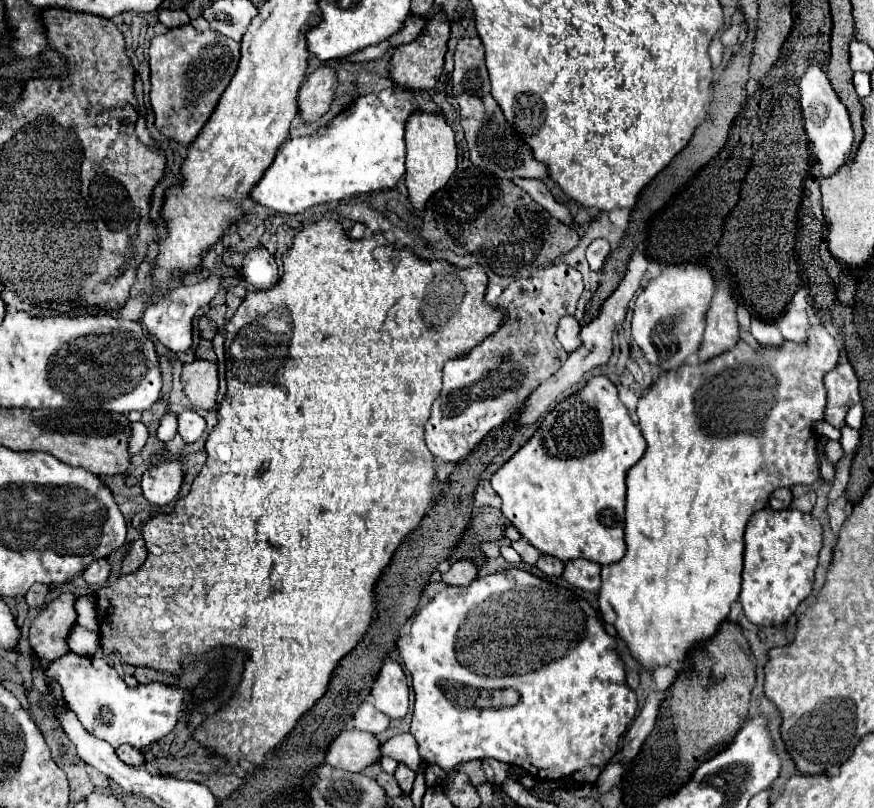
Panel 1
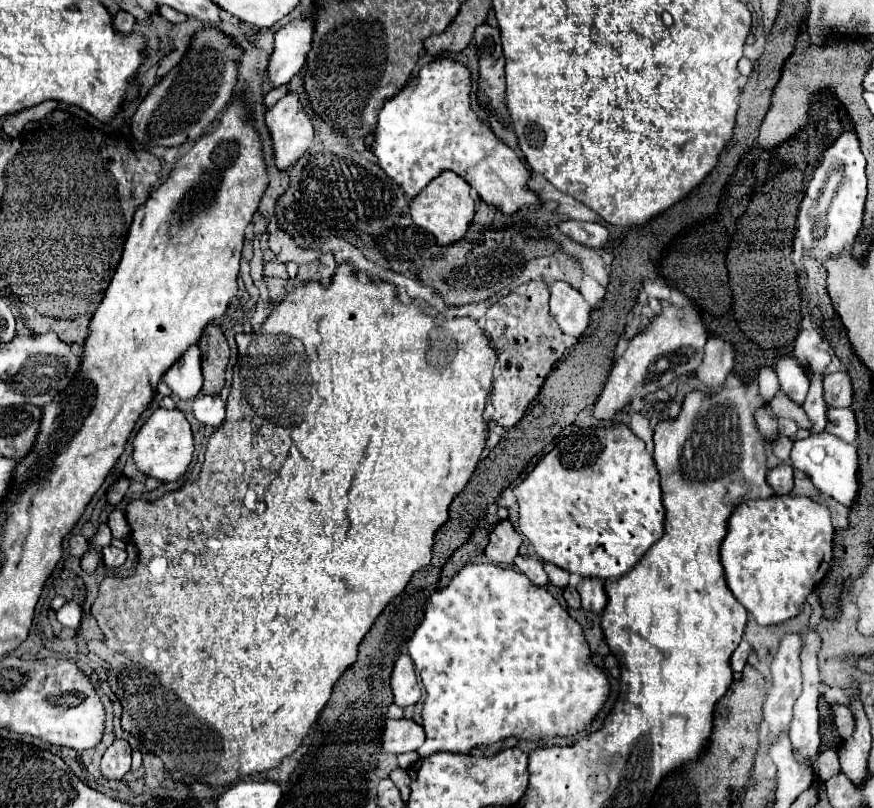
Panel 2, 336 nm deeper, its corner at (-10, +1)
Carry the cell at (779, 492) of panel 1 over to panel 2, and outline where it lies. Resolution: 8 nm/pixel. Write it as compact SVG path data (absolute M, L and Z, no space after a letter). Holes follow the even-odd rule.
M776 465L774 469L768 471L766 475L768 485L774 489L776 495L786 495L792 491L794 487L794 479L792 479L792 467L790 465Z

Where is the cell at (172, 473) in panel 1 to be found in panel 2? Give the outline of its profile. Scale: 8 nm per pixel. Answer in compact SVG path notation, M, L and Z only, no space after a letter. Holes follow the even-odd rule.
M162 407L154 409L152 415L142 425L142 429L138 431L138 435L134 437L136 467L142 473L152 475L160 481L180 479L192 461L192 453L194 453L194 435L188 419L180 409L162 409Z

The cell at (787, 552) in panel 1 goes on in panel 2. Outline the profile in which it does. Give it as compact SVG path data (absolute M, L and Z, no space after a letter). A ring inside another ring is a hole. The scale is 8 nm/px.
M772 495L770 499L752 499L740 503L728 517L728 531L720 545L720 559L726 583L734 597L756 617L760 625L776 625L796 617L806 603L808 593L822 581L832 561L830 511L810 497Z

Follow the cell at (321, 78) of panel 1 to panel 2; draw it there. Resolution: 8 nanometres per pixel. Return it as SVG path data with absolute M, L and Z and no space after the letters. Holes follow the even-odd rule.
M286 95L266 111L264 121L272 137L274 165L278 171L286 171L306 153L314 139L310 117L300 107L298 95Z

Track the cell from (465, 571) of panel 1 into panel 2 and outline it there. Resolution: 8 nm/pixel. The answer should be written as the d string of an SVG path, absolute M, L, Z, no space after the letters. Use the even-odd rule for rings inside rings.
M502 519L496 523L494 531L490 533L486 555L496 565L512 565L520 545L522 545L522 537L516 533L516 529L508 519Z

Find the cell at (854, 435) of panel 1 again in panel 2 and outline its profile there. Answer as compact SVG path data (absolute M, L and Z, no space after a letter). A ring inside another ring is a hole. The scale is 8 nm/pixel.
M826 431L818 435L810 435L802 441L796 441L792 447L792 465L800 471L804 471L816 489L820 489L824 495L834 497L842 505L850 507L856 493L858 493L858 451L852 443L842 443L842 439L834 439L834 435L826 435Z

